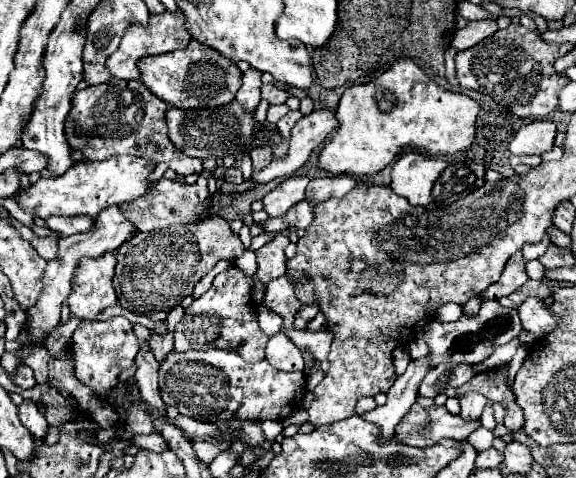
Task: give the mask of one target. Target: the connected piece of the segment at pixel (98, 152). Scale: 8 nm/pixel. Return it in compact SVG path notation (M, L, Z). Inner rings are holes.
M111 80L107 84L89 86L73 94L73 106L65 120L65 136L71 148L83 152L83 160L105 160L117 154L131 154L151 160L153 164L165 162L181 176L199 174L203 162L191 158L171 144L167 136L167 104L151 94L141 80Z

